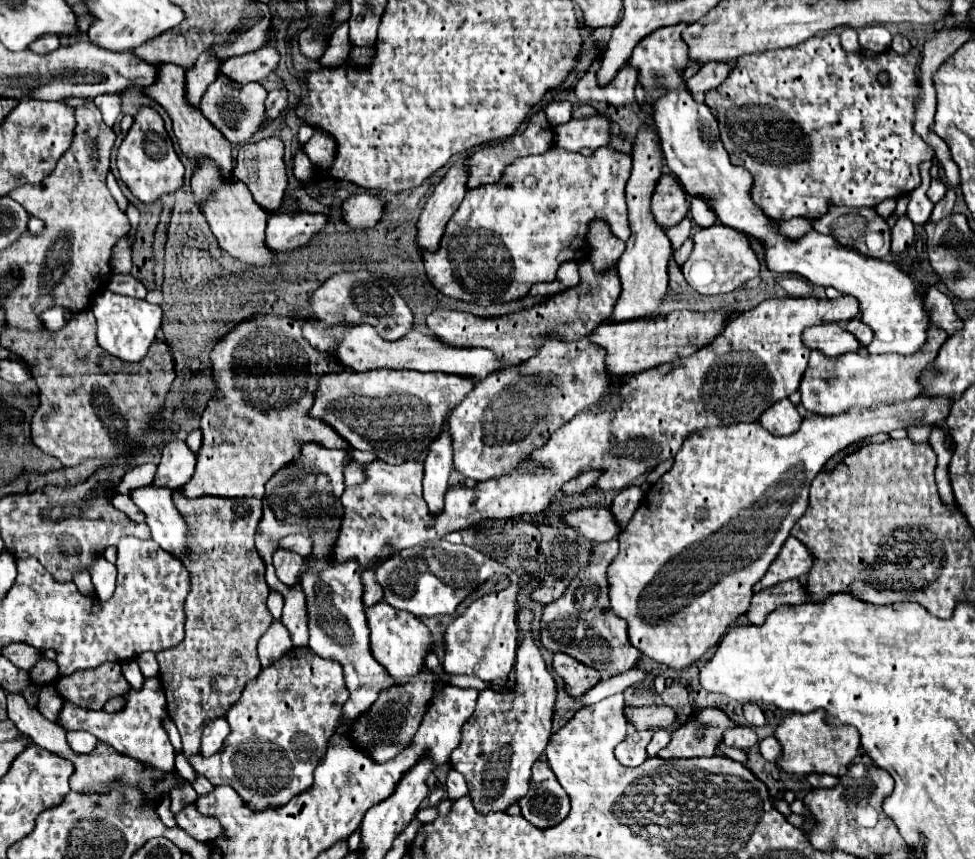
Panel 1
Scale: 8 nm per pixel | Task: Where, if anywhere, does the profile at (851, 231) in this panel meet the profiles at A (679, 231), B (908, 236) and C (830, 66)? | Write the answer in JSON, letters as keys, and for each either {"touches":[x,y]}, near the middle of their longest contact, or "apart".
{"A":"apart","B":{"touches":[891,241]},"C":{"touches":[842,205]}}

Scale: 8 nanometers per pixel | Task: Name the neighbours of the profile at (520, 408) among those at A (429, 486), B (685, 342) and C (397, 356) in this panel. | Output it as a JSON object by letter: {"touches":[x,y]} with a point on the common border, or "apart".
{"A":{"touches":[451,444]},"B":{"touches":[605,356]},"C":{"touches":[490,374]}}

